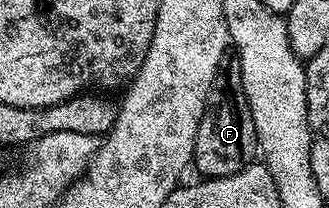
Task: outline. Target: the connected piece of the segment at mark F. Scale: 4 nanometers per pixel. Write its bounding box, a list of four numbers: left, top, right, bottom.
[191,58,258,178]

